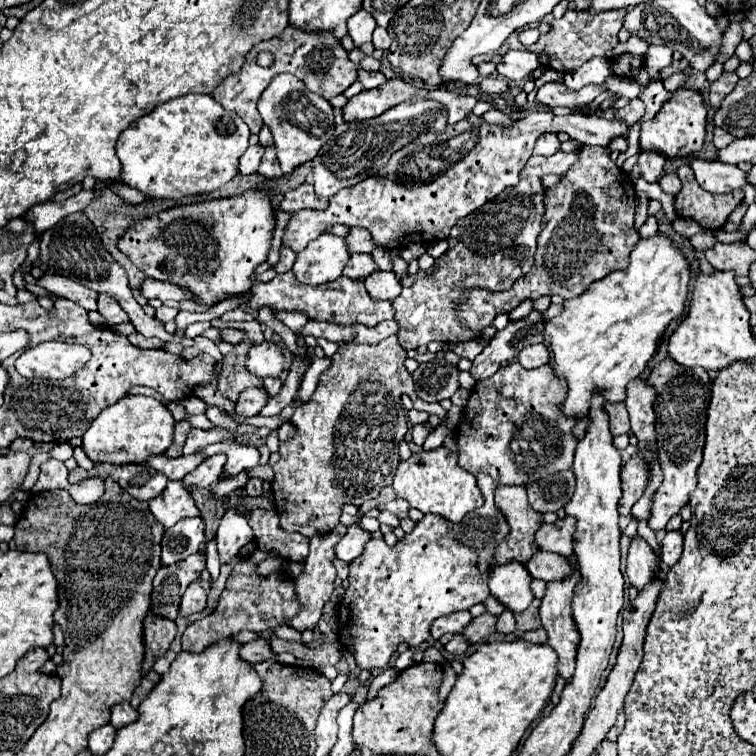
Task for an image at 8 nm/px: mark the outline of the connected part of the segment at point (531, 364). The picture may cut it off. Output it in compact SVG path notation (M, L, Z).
M532 344L532 346L526 346L518 354L518 362L524 368L540 368L540 366L550 362L550 352L548 352L548 348L544 344Z

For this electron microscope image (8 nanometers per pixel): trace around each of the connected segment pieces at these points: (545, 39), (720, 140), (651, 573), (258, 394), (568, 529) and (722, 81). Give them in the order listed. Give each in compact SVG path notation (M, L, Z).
M568 10L560 18L560 24L550 24L550 32L540 36L536 44L528 46L528 50L540 56L538 60L544 68L552 68L558 72L572 72L594 56L610 56L612 48L618 44L618 32L622 28L624 14L626 10L610 10L600 14Z
M724 128L714 130L714 146L716 148L726 148L728 144L732 144L732 140L736 140L736 138L730 132L726 132Z
M632 538L628 558L626 558L626 572L630 578L630 584L640 592L646 584L660 578L660 558L654 554L654 550L642 540Z
M248 388L248 390L244 390L238 396L238 400L234 404L234 412L240 418L252 418L252 416L256 416L262 410L266 400L268 400L268 394L264 390L260 390L260 388Z
M566 516L552 524L542 524L536 532L536 544L540 550L556 552L562 556L574 554L574 516Z
M724 72L716 82L710 84L710 104L714 110L718 110L718 104L722 104L722 100L734 90L736 82L738 82L736 72Z

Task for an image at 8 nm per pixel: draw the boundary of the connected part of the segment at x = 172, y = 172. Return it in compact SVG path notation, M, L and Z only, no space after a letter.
M188 94L182 98L174 98L154 108L154 112L138 118L120 134L120 140L116 144L116 154L122 162L120 180L140 190L148 198L160 198L160 200L164 198L180 200L184 196L212 192L238 174L238 162L248 148L248 138L250 130L238 118L238 114L226 114L226 110L212 96Z

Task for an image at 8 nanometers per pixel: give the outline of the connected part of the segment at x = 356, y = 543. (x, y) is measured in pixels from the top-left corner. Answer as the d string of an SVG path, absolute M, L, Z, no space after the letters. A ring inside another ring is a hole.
M360 520L356 524L352 524L346 532L346 536L336 544L336 558L344 560L344 562L352 562L356 556L362 554L366 542L372 540L372 534L360 528Z

